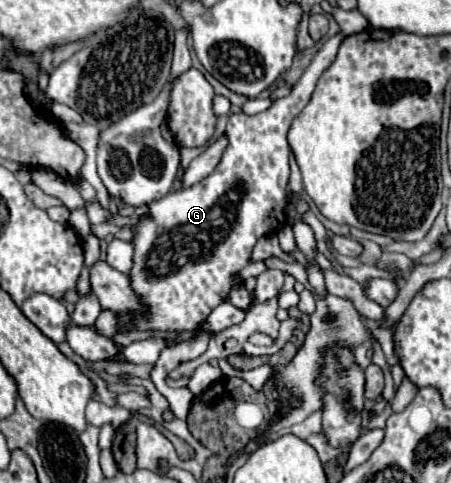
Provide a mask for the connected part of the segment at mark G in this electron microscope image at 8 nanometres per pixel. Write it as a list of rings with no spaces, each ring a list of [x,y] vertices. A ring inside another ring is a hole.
[[[338,33],[334,37],[328,37],[322,49],[314,55],[310,67],[304,71],[304,75],[296,81],[292,93],[284,99],[276,99],[274,105],[258,115],[244,115],[236,113],[230,115],[226,135],[228,135],[228,147],[222,155],[222,161],[218,163],[216,171],[202,179],[200,183],[192,187],[184,187],[182,191],[170,191],[166,197],[158,199],[156,203],[150,203],[150,219],[142,221],[138,225],[138,233],[134,237],[134,267],[130,275],[132,289],[142,295],[142,301],[150,307],[150,315],[136,325],[130,323],[130,317],[118,319],[110,311],[102,311],[96,321],[96,331],[112,337],[120,329],[138,329],[138,331],[192,331],[200,321],[204,321],[210,311],[220,305],[224,299],[228,299],[228,291],[232,287],[232,275],[240,271],[244,265],[248,265],[252,247],[256,241],[264,235],[278,233],[288,223],[286,207],[286,185],[290,179],[290,147],[288,147],[288,129],[294,117],[306,107],[310,101],[310,95],[318,83],[318,77],[326,67],[334,63],[334,57],[338,55],[340,43],[344,35]]]

